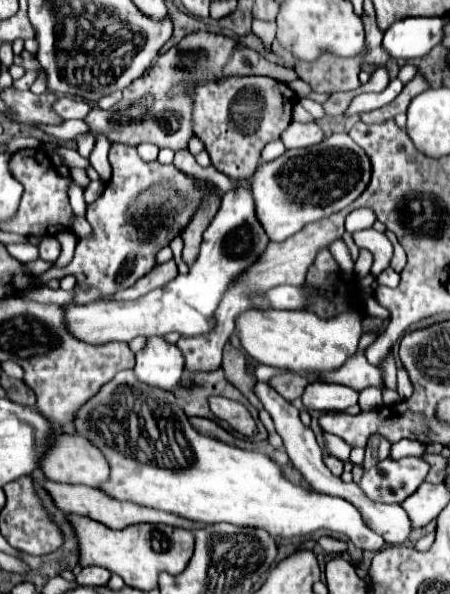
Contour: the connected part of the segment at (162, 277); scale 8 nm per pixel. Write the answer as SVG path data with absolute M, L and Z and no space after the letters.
M172 260L154 266L146 276L140 278L140 282L136 282L136 286L130 286L128 290L122 290L120 294L116 294L116 298L104 298L104 300L136 300L142 294L146 294L148 290L156 290L158 286L164 286L166 282L170 282L172 278L178 276L178 266Z

